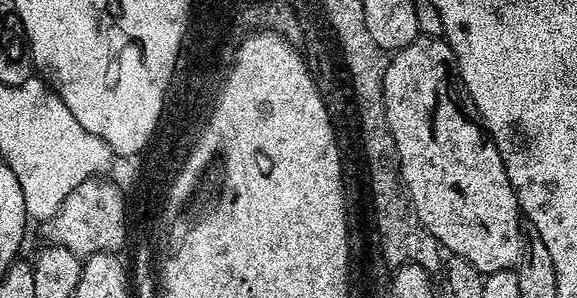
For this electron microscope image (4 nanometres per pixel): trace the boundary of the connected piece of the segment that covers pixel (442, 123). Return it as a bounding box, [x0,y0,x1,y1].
[384,35,522,275]

